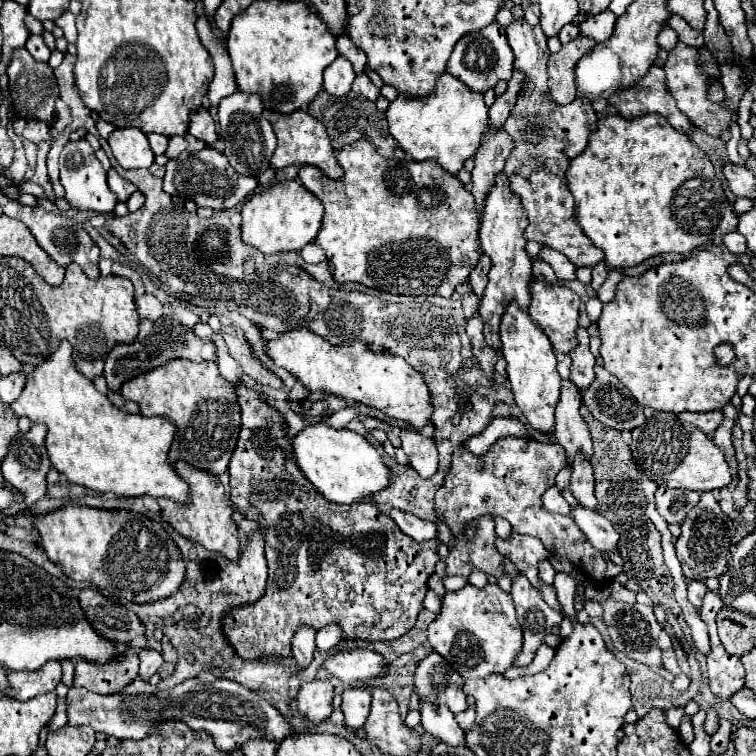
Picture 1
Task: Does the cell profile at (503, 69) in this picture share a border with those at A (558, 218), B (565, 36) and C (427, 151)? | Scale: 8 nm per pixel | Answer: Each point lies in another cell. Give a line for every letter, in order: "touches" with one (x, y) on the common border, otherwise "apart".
A: touches (510, 48)
B: apart
C: touches (464, 83)

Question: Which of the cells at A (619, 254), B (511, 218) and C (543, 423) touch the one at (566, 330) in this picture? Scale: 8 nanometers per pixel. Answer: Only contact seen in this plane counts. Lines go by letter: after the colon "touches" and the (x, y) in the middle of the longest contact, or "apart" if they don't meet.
A: apart
B: touches (530, 293)
C: touches (542, 331)

